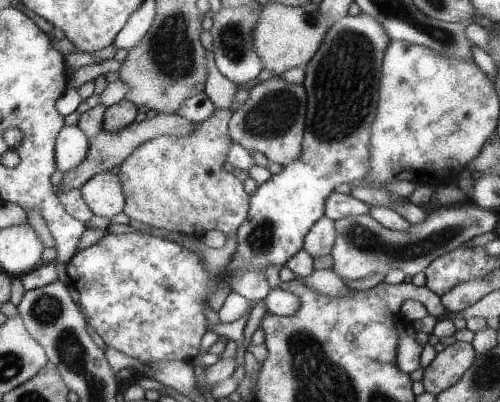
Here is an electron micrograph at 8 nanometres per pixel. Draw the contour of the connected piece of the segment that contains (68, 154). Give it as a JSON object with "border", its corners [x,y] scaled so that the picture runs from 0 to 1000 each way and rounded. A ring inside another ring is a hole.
{"border":[[[128,311],[116,333],[112,415],[126,428],[154,413],[178,378],[180,343],[154,311]]]}

